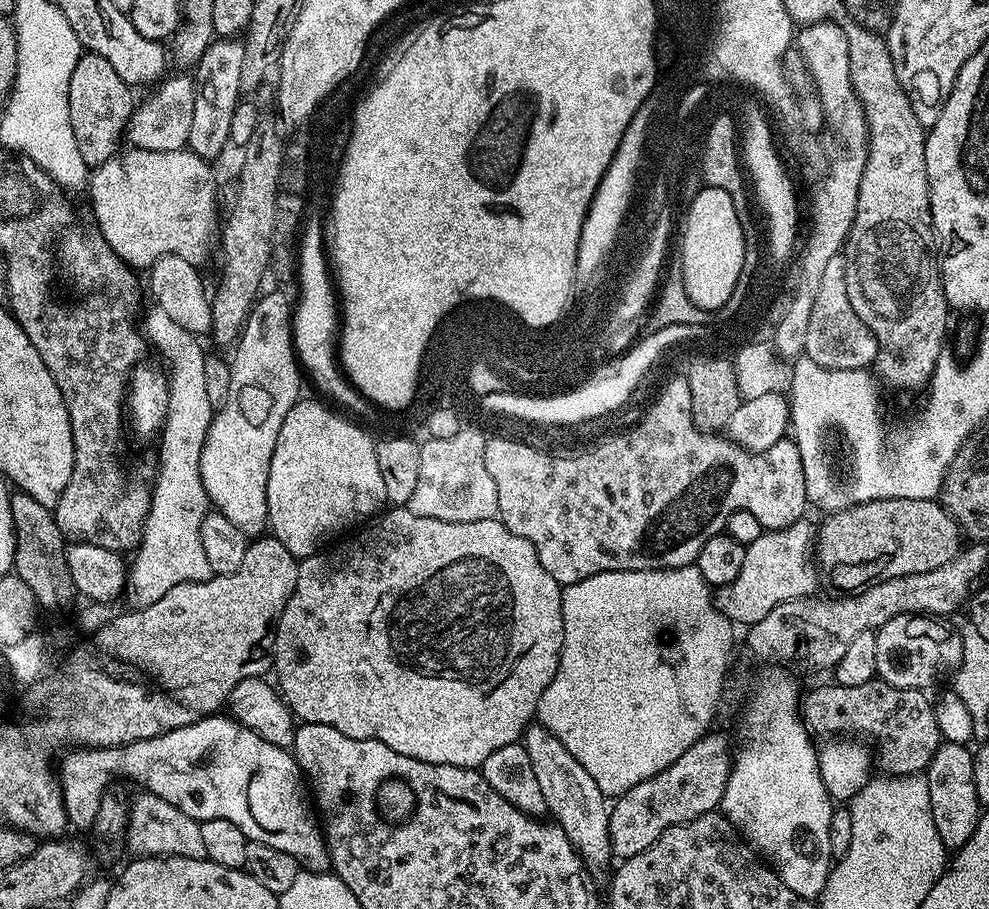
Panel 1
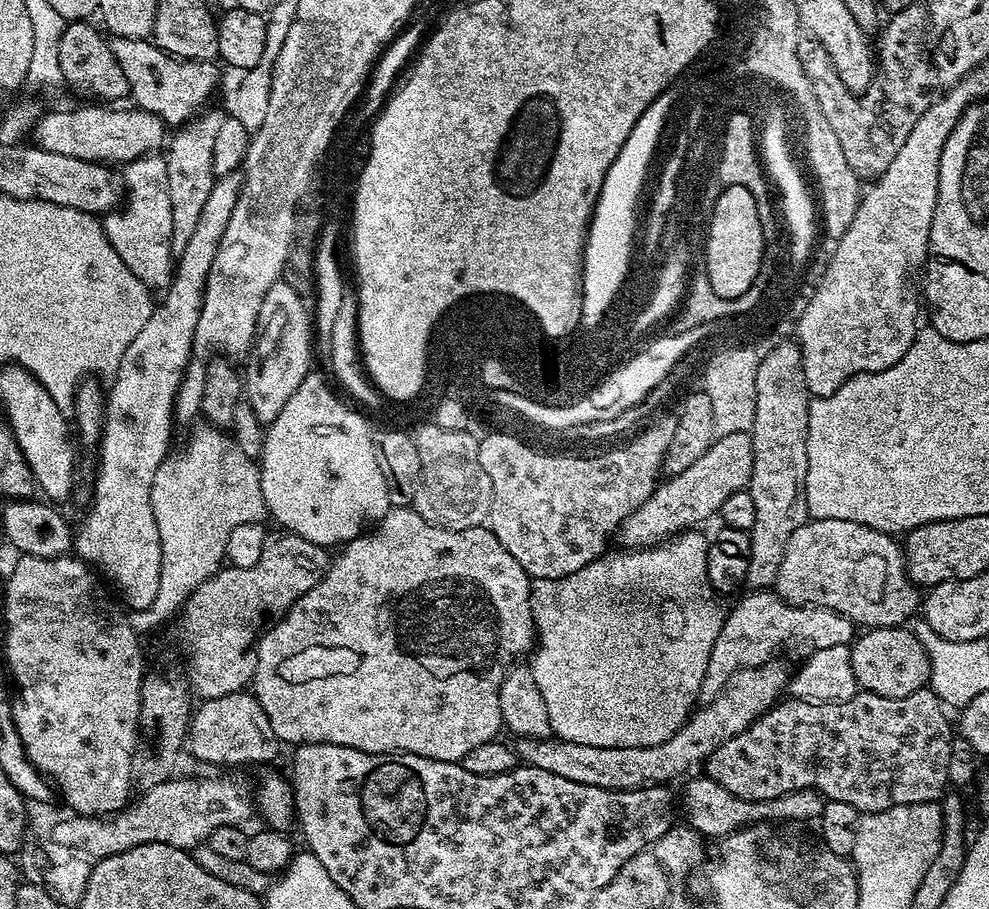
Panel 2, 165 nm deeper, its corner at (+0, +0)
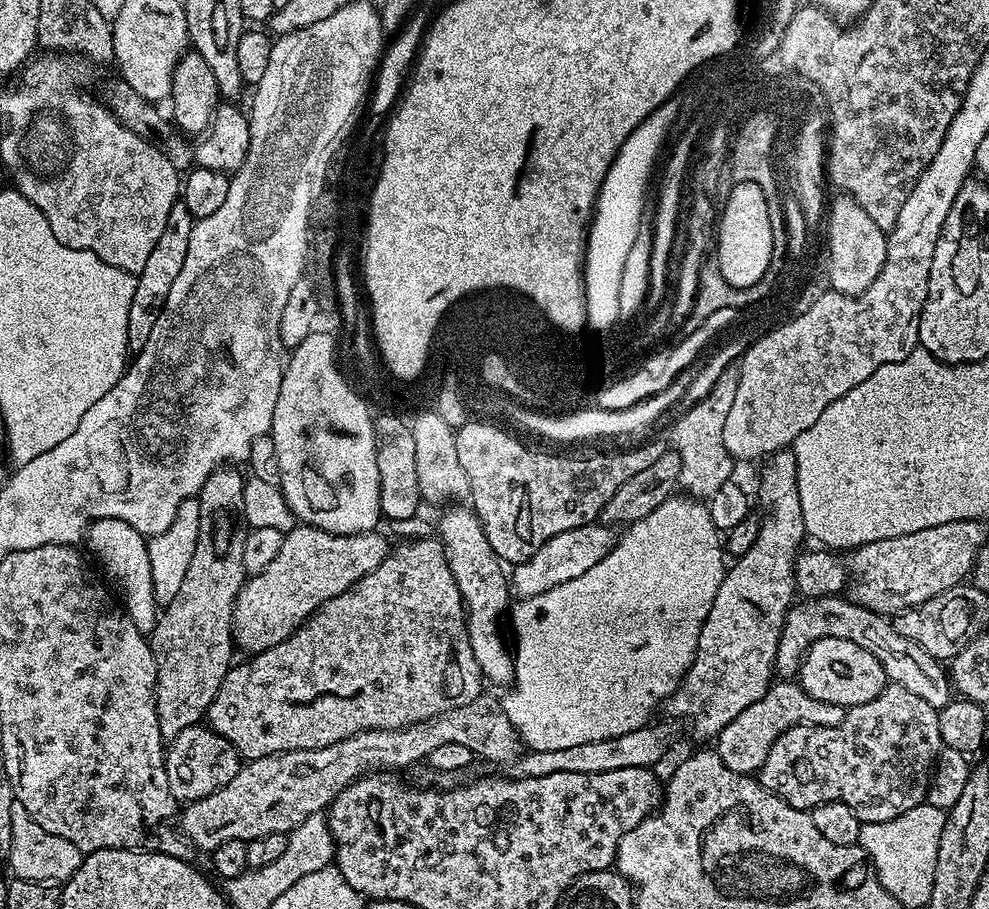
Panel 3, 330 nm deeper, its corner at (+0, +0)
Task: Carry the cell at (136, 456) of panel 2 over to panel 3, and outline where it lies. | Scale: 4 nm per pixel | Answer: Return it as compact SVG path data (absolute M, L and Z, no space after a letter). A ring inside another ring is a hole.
M98 519L88 527L86 544L89 544L100 562L105 581L121 602L131 622L139 633L150 636L156 625L158 605L151 577L147 539L138 534L129 523L122 522L120 519Z

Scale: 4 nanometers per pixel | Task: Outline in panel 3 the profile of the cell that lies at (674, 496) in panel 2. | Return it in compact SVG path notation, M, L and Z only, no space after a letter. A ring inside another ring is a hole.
M599 522L583 524L574 530L566 530L562 534L554 534L547 542L537 548L535 554L521 564L515 565L510 572L510 588L516 594L544 592L548 588L558 586L562 582L570 582L570 578L579 578L586 574L590 566L594 566L612 552L618 539L615 527Z

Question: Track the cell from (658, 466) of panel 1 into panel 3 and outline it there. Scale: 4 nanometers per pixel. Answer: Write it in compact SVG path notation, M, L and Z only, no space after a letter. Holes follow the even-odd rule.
M472 418L460 428L455 429L458 462L462 462L462 470L466 470L466 478L470 482L470 504L476 516L480 519L480 525L494 550L494 554L498 554L501 561L512 566L521 564L523 560L530 559L540 545L550 538L554 538L554 534L562 534L566 530L574 530L583 524L599 521L601 510L606 506L606 502L610 502L610 498L614 498L614 494L618 491L618 486L622 486L622 482L626 482L626 478L634 478L634 474L638 470L646 470L646 466L650 466L650 462L654 462L654 458L658 458L662 451L661 445L644 444L641 448L634 449L633 452L616 452L613 456L592 456L589 460L571 460L568 456L551 456L548 452L535 452L534 449L527 448L524 444L519 444L510 433L503 432L498 425L483 424L483 422L485 422L483 419Z

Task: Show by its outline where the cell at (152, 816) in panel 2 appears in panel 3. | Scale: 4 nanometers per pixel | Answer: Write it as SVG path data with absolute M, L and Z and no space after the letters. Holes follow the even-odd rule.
M482 694L466 706L446 710L420 724L394 730L359 732L342 742L297 752L279 752L249 760L214 794L185 803L179 813L179 831L193 849L211 854L222 842L253 840L262 834L289 833L310 814L324 812L333 798L361 776L381 770L400 770L427 761L430 750L445 742L455 742L472 751L473 757L507 765L522 752L522 741L515 726L506 718L503 703Z

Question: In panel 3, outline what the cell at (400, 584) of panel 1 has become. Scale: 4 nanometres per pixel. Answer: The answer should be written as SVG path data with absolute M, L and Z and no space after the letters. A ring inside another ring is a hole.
M439 539L408 540L389 551L387 558L374 570L370 570L350 590L330 598L317 610L306 623L302 624L290 638L278 642L278 646L270 646L270 650L255 653L245 664L233 663L229 668L214 702L208 707L207 727L213 728L222 738L226 738L240 751L245 761L257 760L273 756L279 752L297 752L307 748L330 746L334 742L342 742L359 732L368 730L394 730L422 723L434 718L446 710L454 710L458 706L466 706L474 698L482 695L482 677L478 662L474 662L474 650L470 650L470 634L464 615L464 600L460 597L458 586L454 582L454 574L448 569L448 559L444 553L444 545Z

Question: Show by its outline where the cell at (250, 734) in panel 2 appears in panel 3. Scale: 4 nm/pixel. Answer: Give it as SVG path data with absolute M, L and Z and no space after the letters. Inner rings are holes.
M198 723L182 730L171 740L164 753L164 765L170 794L174 794L177 802L191 802L226 786L226 782L230 782L230 778L234 778L242 767L242 757L230 741L222 738L222 734Z

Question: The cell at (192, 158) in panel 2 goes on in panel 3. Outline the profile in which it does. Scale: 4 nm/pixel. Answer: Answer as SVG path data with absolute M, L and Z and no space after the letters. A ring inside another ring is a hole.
M183 202L173 204L170 218L166 218L166 230L162 230L162 238L158 238L158 246L154 246L146 266L142 266L142 270L136 276L134 298L130 302L128 319L129 349L138 350L146 346L146 338L150 338L150 330L154 330L154 322L158 322L158 314L162 314L162 306L166 306L166 298L170 295L178 273L182 270L182 262L186 262L186 250L190 250L193 223L193 216Z

